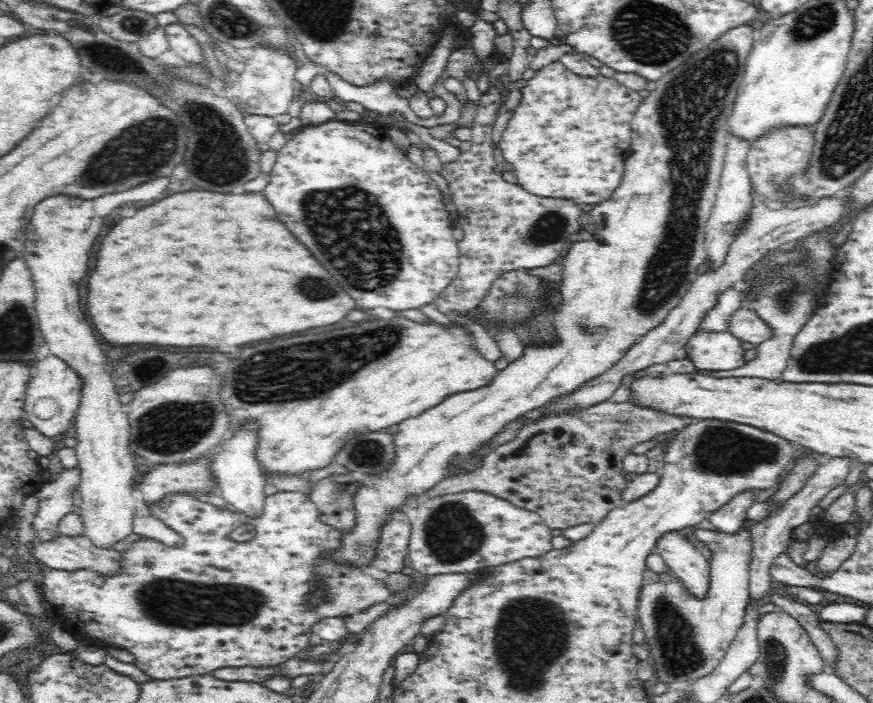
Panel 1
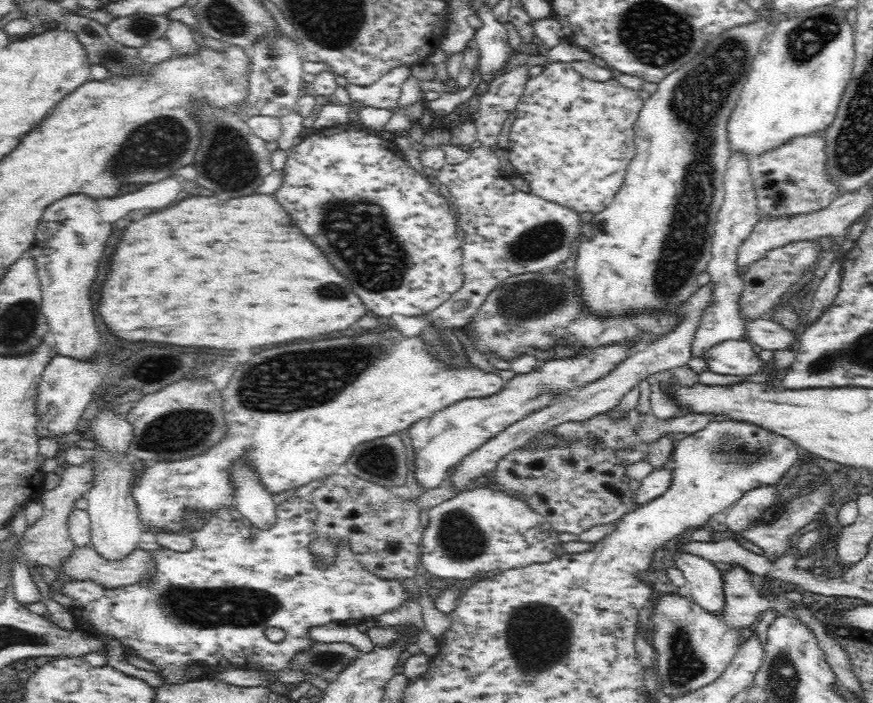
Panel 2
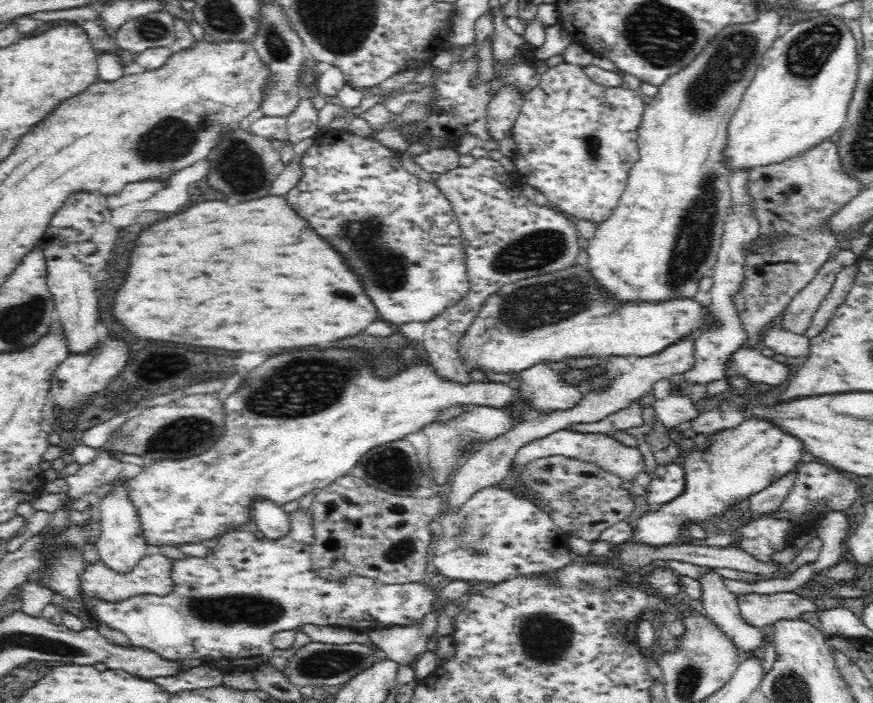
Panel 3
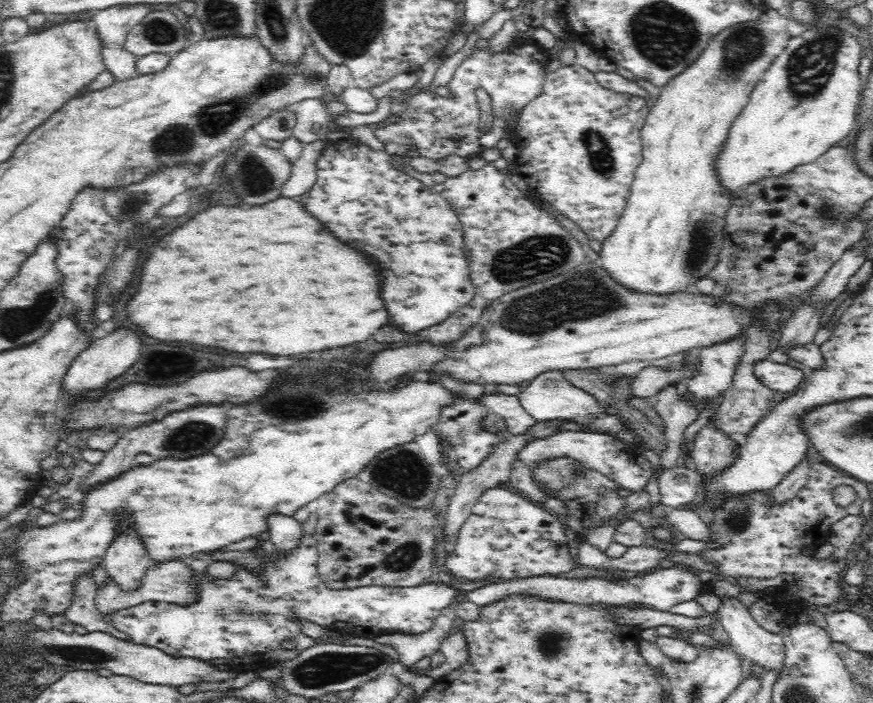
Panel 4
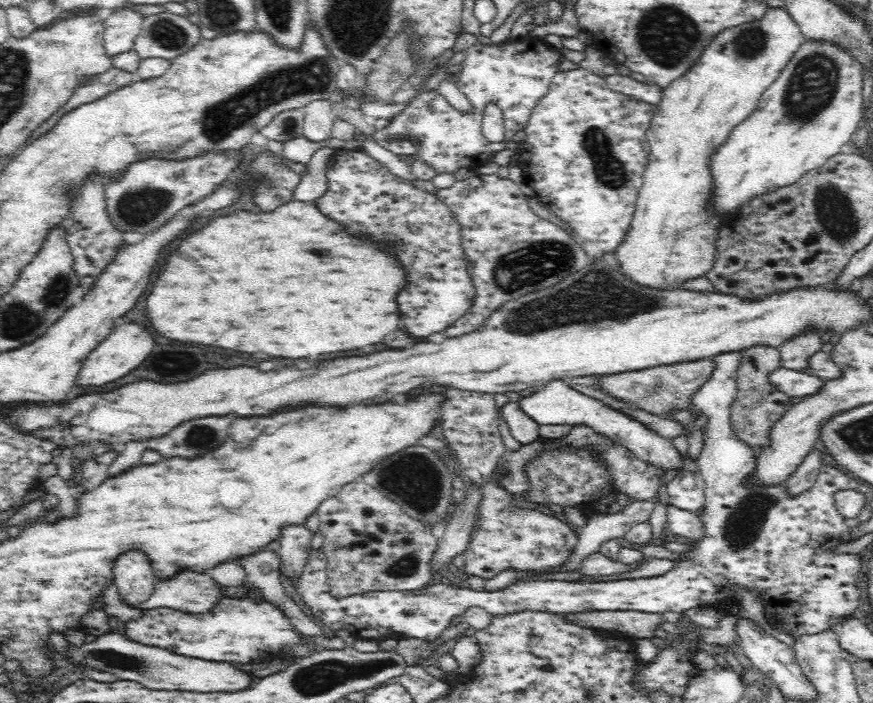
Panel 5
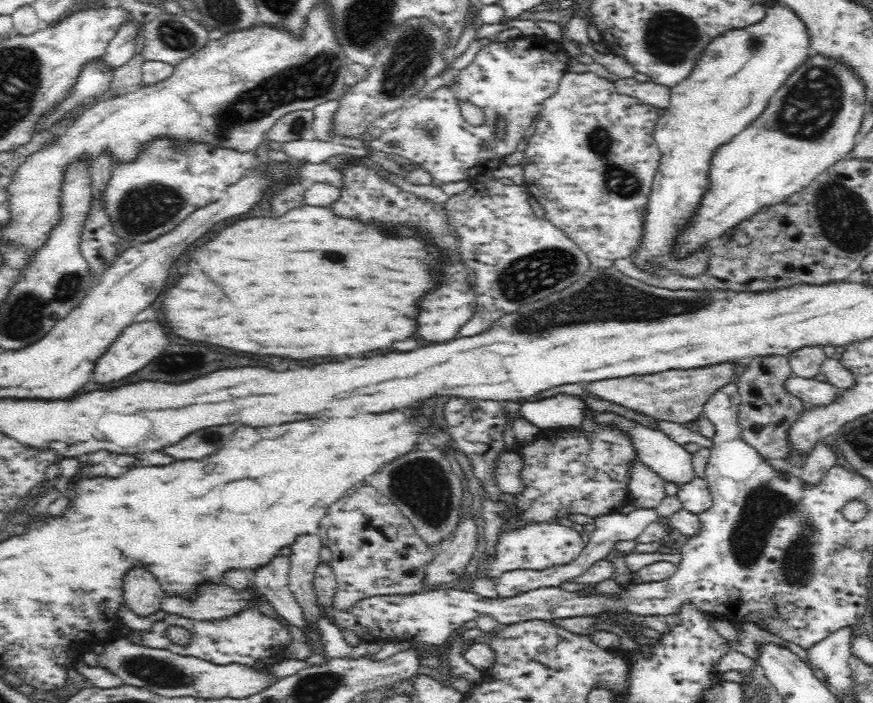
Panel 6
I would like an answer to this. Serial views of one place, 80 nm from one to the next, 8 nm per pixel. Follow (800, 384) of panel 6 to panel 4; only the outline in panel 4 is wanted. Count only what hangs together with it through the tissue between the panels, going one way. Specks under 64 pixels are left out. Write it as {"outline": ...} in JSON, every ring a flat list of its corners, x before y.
{"outline":[[756,359,751,365,758,383,779,392,793,391,802,383,805,373,798,365,780,364,770,359]]}

